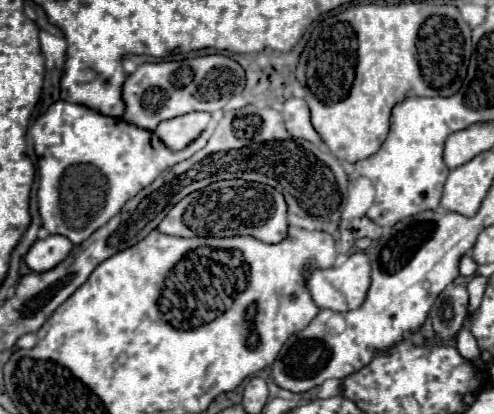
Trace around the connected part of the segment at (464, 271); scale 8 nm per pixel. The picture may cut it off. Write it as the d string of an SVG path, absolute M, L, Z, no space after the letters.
M470 255L462 257L462 261L460 261L460 275L472 277L472 275L476 275L476 273L478 273L478 263L476 263Z

